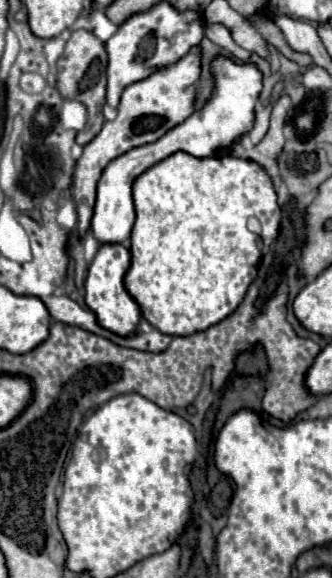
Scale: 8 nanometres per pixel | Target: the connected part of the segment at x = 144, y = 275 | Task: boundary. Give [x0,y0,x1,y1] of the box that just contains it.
[124,153,280,337]

